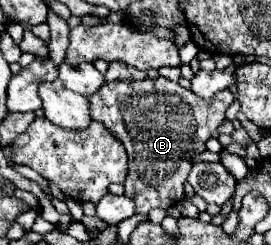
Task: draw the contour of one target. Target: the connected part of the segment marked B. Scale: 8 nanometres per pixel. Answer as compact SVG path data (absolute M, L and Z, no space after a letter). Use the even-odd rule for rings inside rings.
M158 78L158 80L142 80L142 82L112 82L104 84L96 96L90 96L92 104L92 120L102 122L124 146L128 152L128 176L124 180L126 196L136 202L136 212L148 216L150 208L168 208L182 200L184 196L184 182L190 172L192 158L200 152L206 152L206 140L212 132L226 120L226 110L232 106L234 94L230 90L218 92L216 98L204 100L196 96L192 90L182 88L176 82Z

